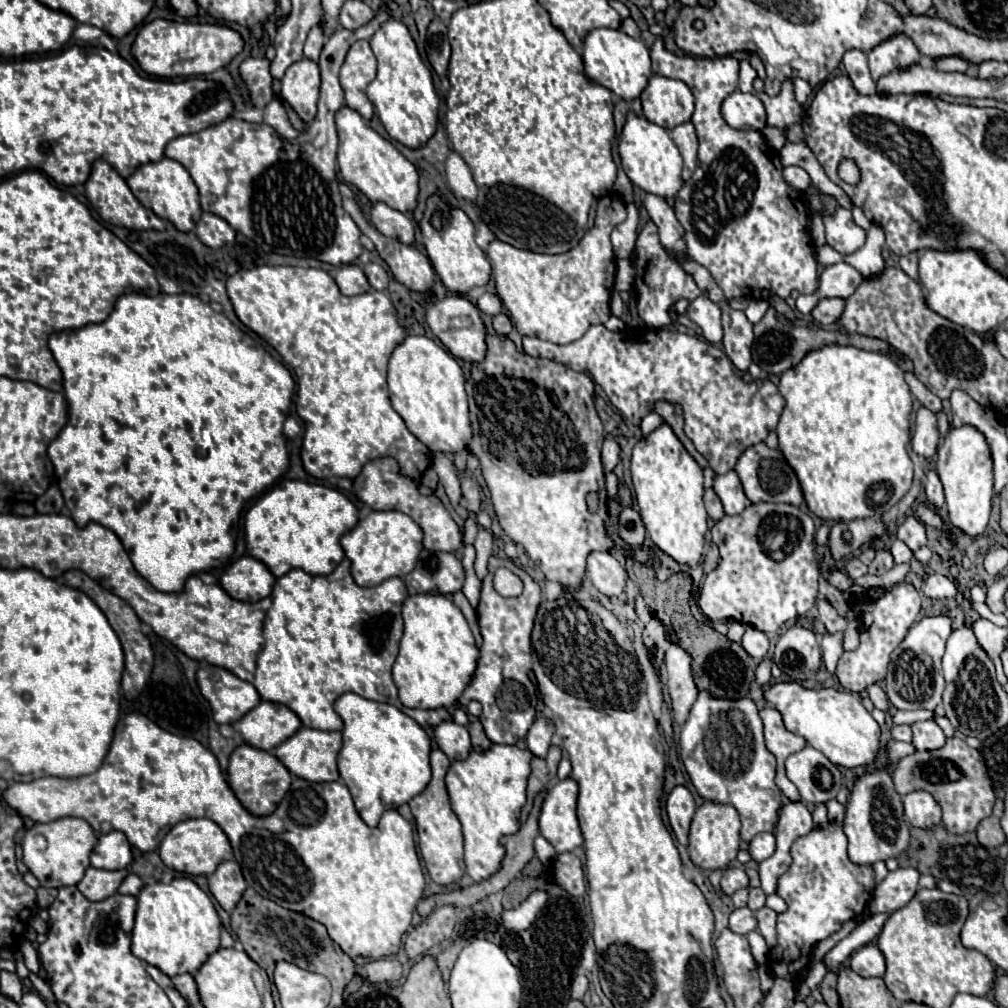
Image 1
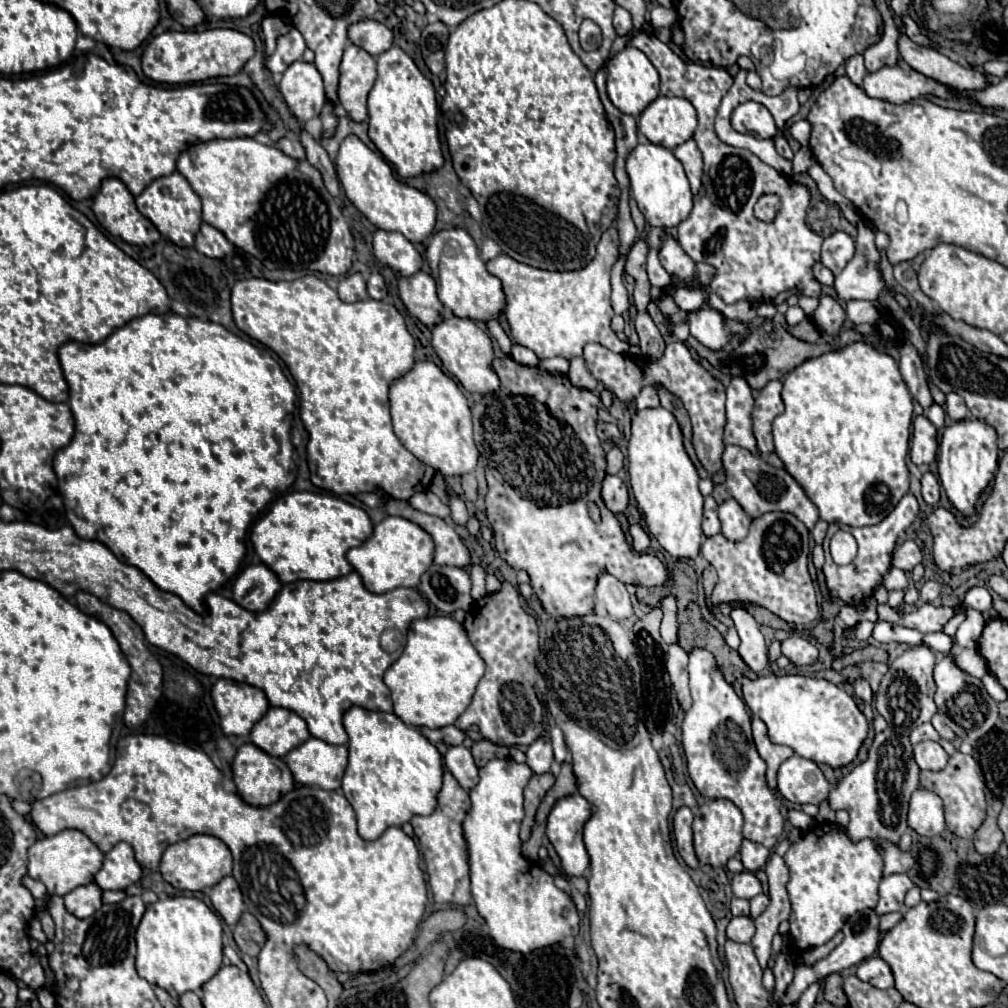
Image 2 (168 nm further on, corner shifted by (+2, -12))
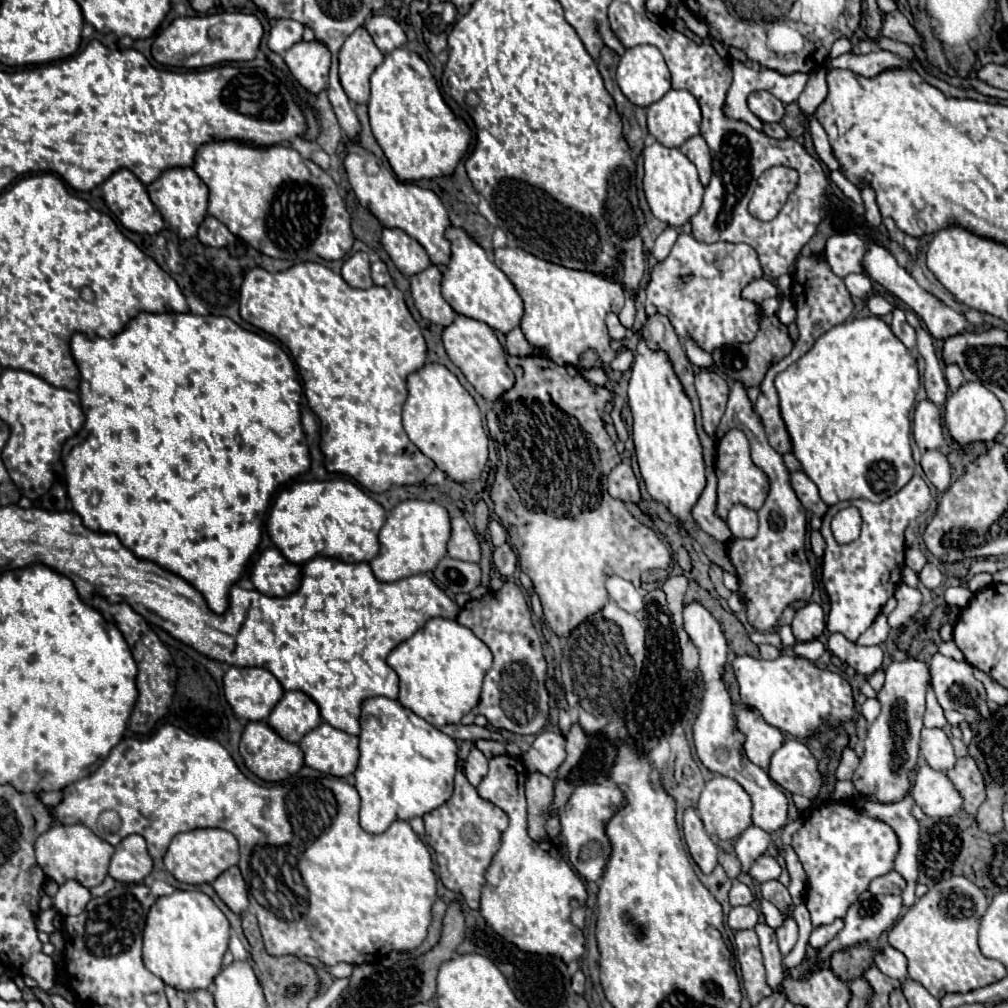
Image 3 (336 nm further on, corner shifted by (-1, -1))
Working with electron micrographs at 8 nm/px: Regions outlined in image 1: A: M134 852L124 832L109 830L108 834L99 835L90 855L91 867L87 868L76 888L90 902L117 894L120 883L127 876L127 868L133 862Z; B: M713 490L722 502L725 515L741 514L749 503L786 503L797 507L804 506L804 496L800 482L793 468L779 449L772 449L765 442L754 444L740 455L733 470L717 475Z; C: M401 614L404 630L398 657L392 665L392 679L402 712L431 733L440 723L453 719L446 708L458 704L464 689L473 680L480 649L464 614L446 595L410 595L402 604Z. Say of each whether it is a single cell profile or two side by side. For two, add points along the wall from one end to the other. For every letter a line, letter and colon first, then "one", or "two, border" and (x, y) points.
A: two, border (91, 867), (109, 869), (126, 870)
B: two, border (733, 469), (741, 486), (749, 502)
C: two, border (401, 707), (423, 708), (445, 708)

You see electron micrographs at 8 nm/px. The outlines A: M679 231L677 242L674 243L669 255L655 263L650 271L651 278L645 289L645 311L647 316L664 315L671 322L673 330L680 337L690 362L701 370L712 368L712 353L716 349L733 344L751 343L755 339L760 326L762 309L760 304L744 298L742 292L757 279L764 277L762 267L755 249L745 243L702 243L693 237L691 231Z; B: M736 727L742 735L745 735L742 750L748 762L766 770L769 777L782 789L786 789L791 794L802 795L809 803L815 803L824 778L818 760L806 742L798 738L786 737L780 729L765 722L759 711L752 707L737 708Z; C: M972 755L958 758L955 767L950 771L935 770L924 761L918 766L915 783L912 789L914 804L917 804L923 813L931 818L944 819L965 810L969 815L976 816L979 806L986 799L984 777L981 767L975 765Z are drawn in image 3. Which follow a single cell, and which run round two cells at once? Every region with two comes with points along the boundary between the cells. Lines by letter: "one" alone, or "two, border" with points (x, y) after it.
A: two, border (683, 342), (689, 337), (698, 346), (711, 354)
B: two, border (786, 737), (772, 753), (767, 770)
C: two, border (946, 772), (945, 774), (958, 790), (963, 800), (961, 804), (962, 809)

